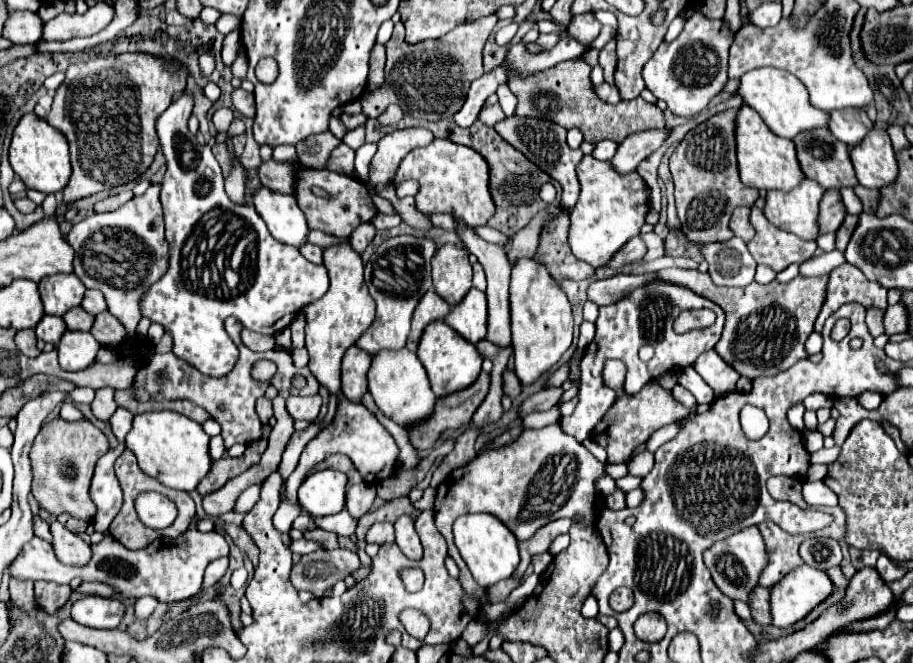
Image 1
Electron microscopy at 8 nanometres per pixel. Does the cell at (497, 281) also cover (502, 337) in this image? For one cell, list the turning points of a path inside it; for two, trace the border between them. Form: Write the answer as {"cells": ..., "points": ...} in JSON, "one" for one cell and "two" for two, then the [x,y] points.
{"cells":"one","points":[[496,306]]}

